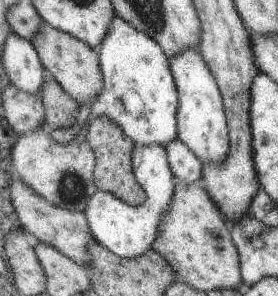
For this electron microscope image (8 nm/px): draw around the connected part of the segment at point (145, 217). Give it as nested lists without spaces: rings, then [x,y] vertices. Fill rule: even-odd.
[[[134,145],[132,169],[137,183],[145,193],[143,205],[131,206],[109,191],[96,190],[87,201],[84,213],[94,239],[121,258],[131,259],[152,249],[157,239],[161,217],[171,205],[177,180],[171,171],[165,147],[161,145]]]

